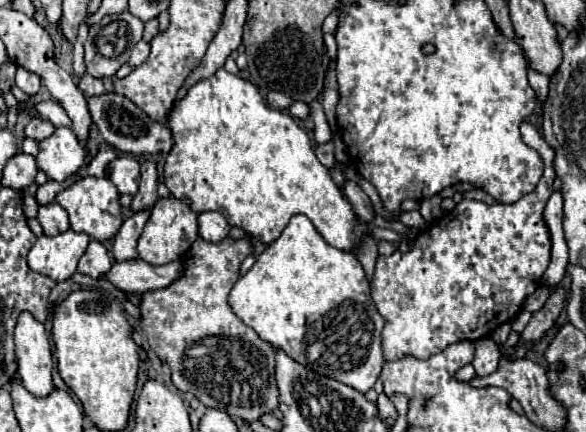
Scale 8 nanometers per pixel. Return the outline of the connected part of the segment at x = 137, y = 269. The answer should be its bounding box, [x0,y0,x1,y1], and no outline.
[104,258,182,294]

